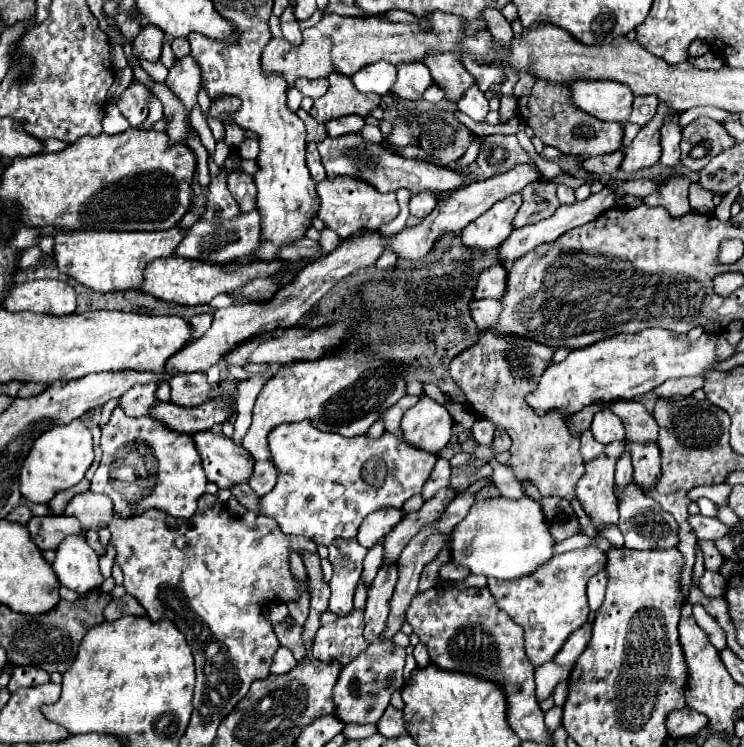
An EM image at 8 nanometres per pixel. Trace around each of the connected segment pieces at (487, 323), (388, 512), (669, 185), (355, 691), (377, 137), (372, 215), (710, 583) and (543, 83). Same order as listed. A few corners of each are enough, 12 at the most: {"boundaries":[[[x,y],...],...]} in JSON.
{"boundaries":[[[472,300],[478,342],[450,376],[512,438],[518,480],[572,500],[584,474],[570,416],[524,400],[554,348],[496,334],[500,300]],[[380,508],[364,518],[358,542],[372,548],[400,520],[402,510]],[[670,176],[644,204],[664,206],[674,218],[690,212],[686,178]],[[396,564],[368,590],[368,648],[334,688],[346,724],[378,722],[404,686],[406,650],[384,636]],[[364,126],[358,132],[366,142],[380,142],[378,126]],[[352,176],[316,184],[318,218],[342,238],[400,212],[396,192]],[[704,570],[700,590],[706,598],[724,596],[726,578]],[[536,80],[520,118],[574,156],[620,150],[622,124],[576,108],[566,84]]]}

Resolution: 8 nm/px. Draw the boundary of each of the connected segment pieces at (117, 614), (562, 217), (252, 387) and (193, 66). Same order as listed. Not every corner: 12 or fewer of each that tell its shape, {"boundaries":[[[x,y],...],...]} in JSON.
{"boundaries":[[[126,594],[114,598],[104,618],[114,622],[122,616],[146,616],[140,602]],[[604,186],[584,202],[560,206],[550,218],[514,230],[500,246],[510,266],[532,248],[596,220],[614,208]],[[250,374],[238,382],[232,442],[242,444],[252,420],[252,406],[264,382],[276,374]],[[190,54],[170,68],[166,86],[192,110],[200,66]]]}

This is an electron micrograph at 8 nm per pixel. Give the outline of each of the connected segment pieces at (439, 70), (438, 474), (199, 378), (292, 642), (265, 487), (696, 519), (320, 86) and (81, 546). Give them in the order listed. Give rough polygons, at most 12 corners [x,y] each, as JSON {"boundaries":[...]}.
{"boundaries":[[[428,56],[436,84],[458,102],[474,82],[456,56]],[[438,458],[424,486],[422,498],[430,500],[450,484],[450,464]],[[206,372],[178,374],[172,402],[198,406],[210,398]],[[286,618],[274,626],[278,642],[296,660],[304,658],[302,628]],[[256,462],[248,486],[262,496],[276,482],[272,462]],[[702,514],[688,524],[698,540],[726,536],[726,524]],[[298,78],[294,84],[304,96],[320,98],[328,90],[326,78]],[[82,534],[58,544],[52,570],[78,594],[104,582]]]}

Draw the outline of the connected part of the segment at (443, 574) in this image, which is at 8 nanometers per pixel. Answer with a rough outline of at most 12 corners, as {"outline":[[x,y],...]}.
{"outline":[[444,564],[438,572],[440,580],[464,580],[468,572]]}

